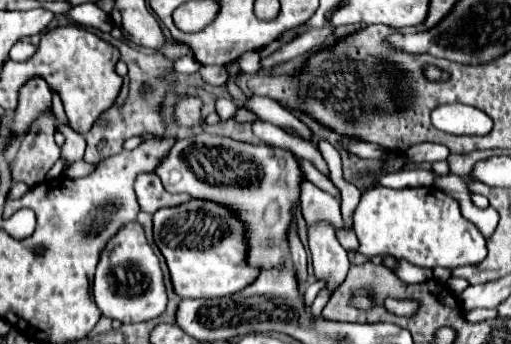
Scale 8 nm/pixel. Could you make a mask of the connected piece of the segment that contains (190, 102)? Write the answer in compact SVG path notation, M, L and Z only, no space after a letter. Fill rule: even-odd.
M183 97L175 109L177 123L197 127L201 123L201 101L195 97Z

